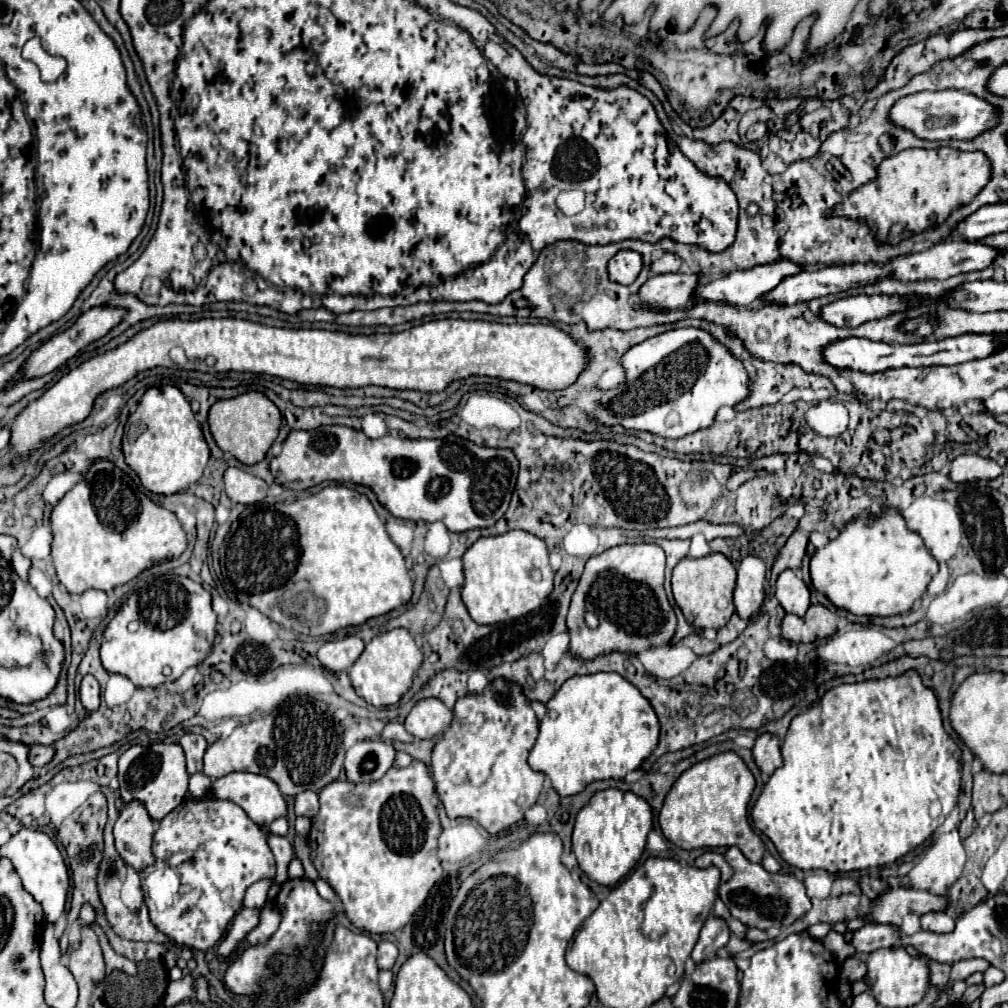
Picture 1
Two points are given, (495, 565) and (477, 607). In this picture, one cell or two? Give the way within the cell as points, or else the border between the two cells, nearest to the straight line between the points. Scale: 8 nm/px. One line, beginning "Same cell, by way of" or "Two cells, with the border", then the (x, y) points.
Same cell, by way of (493, 583)

